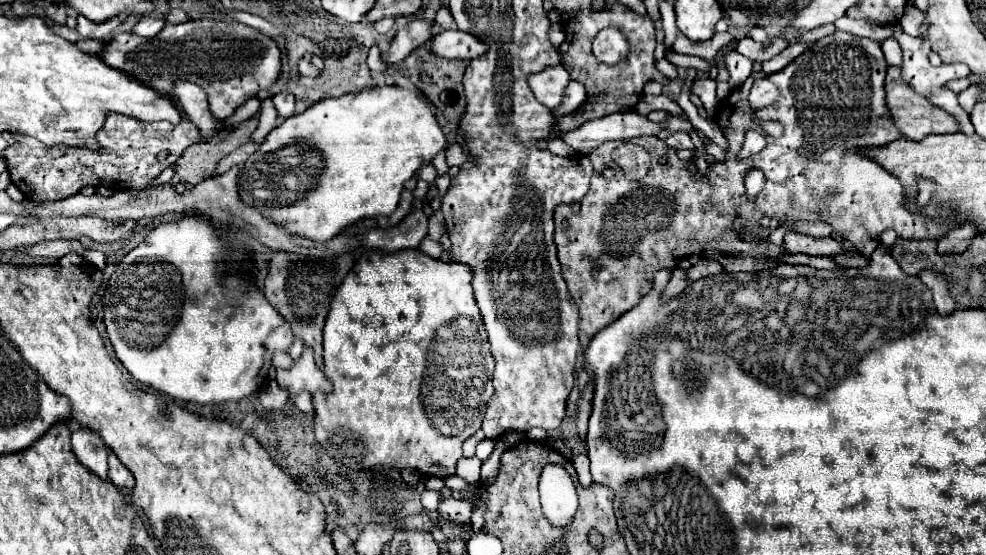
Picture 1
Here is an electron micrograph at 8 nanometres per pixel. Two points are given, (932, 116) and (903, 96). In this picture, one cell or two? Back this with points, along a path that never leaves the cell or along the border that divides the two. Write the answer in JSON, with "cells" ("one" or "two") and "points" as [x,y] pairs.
{"cells":"one","points":[[915,110]]}

